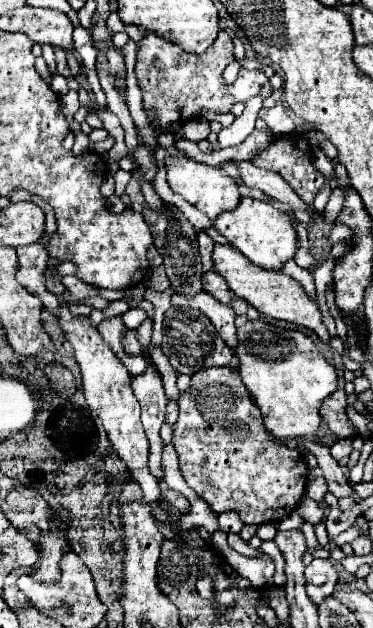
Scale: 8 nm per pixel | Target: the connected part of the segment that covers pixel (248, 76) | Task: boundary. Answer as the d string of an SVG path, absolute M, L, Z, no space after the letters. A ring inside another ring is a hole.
M226 29L218 31L216 41L204 53L186 53L180 45L146 31L142 41L138 43L138 59L136 59L136 79L144 97L144 111L152 111L154 119L150 127L162 133L174 133L182 127L184 121L198 119L206 111L210 113L230 113L232 105L237 102L246 103L249 99L261 96L266 99L272 93L268 77L262 71L240 69L238 81L234 85L222 83L222 71L232 61L232 41Z

